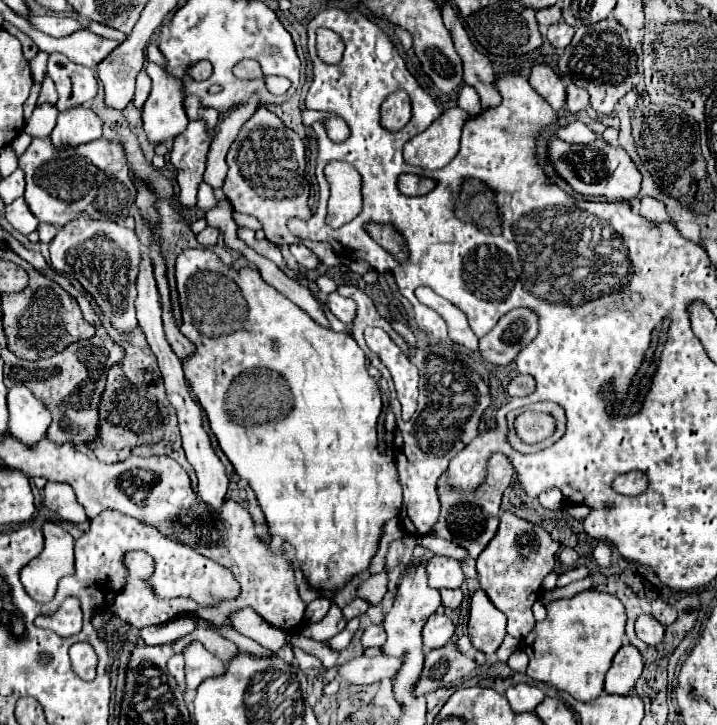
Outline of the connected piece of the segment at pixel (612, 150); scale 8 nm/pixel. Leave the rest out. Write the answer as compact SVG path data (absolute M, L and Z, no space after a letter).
M560 139L548 141L548 161L554 165L554 171L580 195L604 197L608 201L628 201L638 195L642 175L638 173L632 159L624 149L608 145L604 139L596 139L588 145L570 145Z

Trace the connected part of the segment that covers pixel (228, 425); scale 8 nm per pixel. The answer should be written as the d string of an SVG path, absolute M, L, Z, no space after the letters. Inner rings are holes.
M184 249L176 257L176 289L184 291L196 271L220 271L220 275L228 275L228 279L236 279L236 287L240 287L240 295L244 295L244 303L248 303L248 319L244 319L244 327L232 331L232 335L208 337L196 331L192 311L182 311L184 323L180 331L196 345L194 357L184 361L186 379L208 415L210 429L220 449L226 453L236 473L254 489L272 537L278 535L294 545L296 559L302 561L306 579L310 585L320 587L320 595L331 601L328 615L322 621L305 624L300 631L308 639L326 641L346 627L342 610L334 603L336 589L370 565L378 549L384 521L396 517L402 507L396 463L380 455L376 447L376 421L382 409L378 385L366 371L364 351L350 335L336 333L312 321L298 305L268 285L258 269L244 267L236 271L224 265L210 249ZM244 375L252 377L252 385L236 387L236 401L226 401L232 383Z

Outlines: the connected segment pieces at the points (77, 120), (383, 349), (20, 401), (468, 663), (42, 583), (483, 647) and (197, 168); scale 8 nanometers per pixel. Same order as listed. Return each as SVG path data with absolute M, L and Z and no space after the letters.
M72 107L58 115L58 123L52 131L52 143L56 147L74 147L102 137L102 119L92 113L90 107Z
M368 327L364 331L368 347L374 351L386 365L396 393L398 401L402 403L402 419L410 419L416 411L416 399L418 399L418 369L410 363L410 359L402 353L402 349L388 337L384 329Z
M16 385L8 391L8 411L10 411L10 433L20 439L26 447L34 447L40 439L46 437L50 425L50 411L32 391L24 385Z
M454 643L434 649L424 659L424 671L420 683L416 683L416 695L428 695L438 687L444 687L460 677L466 677L474 669L474 659L460 653L454 647Z
M46 521L42 529L46 549L22 569L20 581L32 599L48 603L54 597L58 579L74 571L74 539L52 521Z
M476 591L470 601L468 615L468 635L474 649L490 655L494 653L506 637L506 617L492 607L484 591Z
M190 121L186 131L178 135L172 143L170 161L176 167L176 179L180 187L178 201L184 207L196 205L196 191L202 183L202 173L206 169L206 157L212 143L206 121Z

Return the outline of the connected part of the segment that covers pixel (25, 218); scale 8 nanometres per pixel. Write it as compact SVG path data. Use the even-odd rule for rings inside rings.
M20 197L20 199L16 199L14 203L6 205L6 219L8 219L20 233L24 233L24 235L36 231L36 227L38 227L38 219L36 219L36 217L32 215L32 211L28 209L24 197Z

